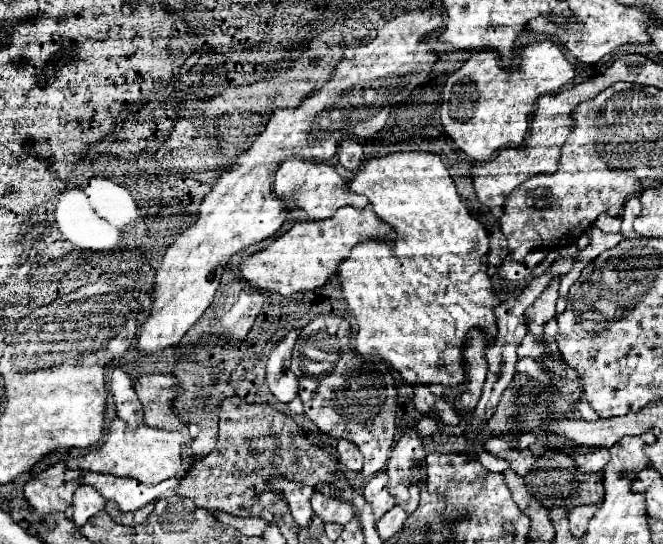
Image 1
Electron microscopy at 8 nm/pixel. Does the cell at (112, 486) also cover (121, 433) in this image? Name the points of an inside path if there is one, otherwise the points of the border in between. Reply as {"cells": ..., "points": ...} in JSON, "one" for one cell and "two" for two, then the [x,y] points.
{"cells":"two","points":[[81,472],[112,473],[112,475],[118,477],[131,477],[132,479],[141,481],[143,484]]}

